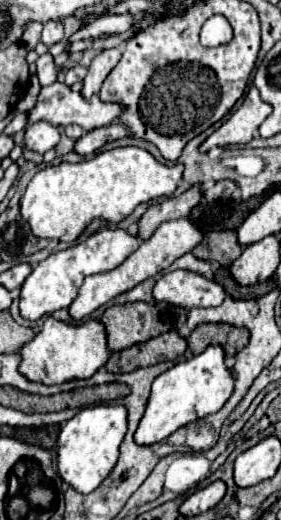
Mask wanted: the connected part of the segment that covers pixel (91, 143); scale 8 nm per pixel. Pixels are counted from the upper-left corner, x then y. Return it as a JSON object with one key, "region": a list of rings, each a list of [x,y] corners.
{"region":[[[113,122],[109,126],[103,126],[103,128],[95,128],[91,132],[87,132],[85,136],[81,136],[77,142],[75,142],[75,152],[81,154],[81,156],[91,156],[95,154],[99,148],[103,148],[107,142],[111,140],[119,140],[119,138],[125,138],[129,136],[129,130],[119,124],[119,122]]]}

